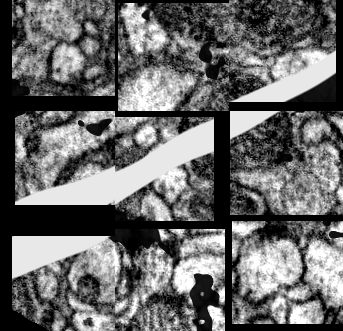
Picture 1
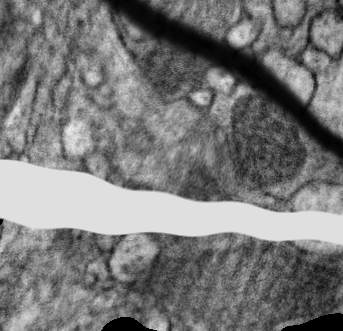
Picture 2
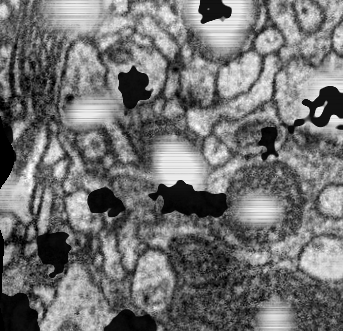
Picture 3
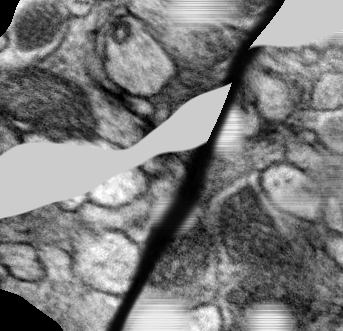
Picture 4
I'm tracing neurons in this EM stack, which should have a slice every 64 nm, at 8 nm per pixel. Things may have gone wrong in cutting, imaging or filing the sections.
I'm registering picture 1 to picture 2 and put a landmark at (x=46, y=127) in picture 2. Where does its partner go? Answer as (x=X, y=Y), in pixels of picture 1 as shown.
(x=31, y=61)

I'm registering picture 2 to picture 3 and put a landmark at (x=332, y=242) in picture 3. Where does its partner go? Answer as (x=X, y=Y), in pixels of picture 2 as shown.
(x=328, y=186)

